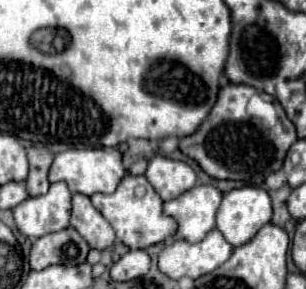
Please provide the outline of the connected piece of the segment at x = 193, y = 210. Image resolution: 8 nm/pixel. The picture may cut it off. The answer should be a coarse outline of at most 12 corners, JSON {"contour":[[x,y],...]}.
{"contour":[[199,184],[165,212],[175,238],[201,242],[215,228],[223,192]]}

